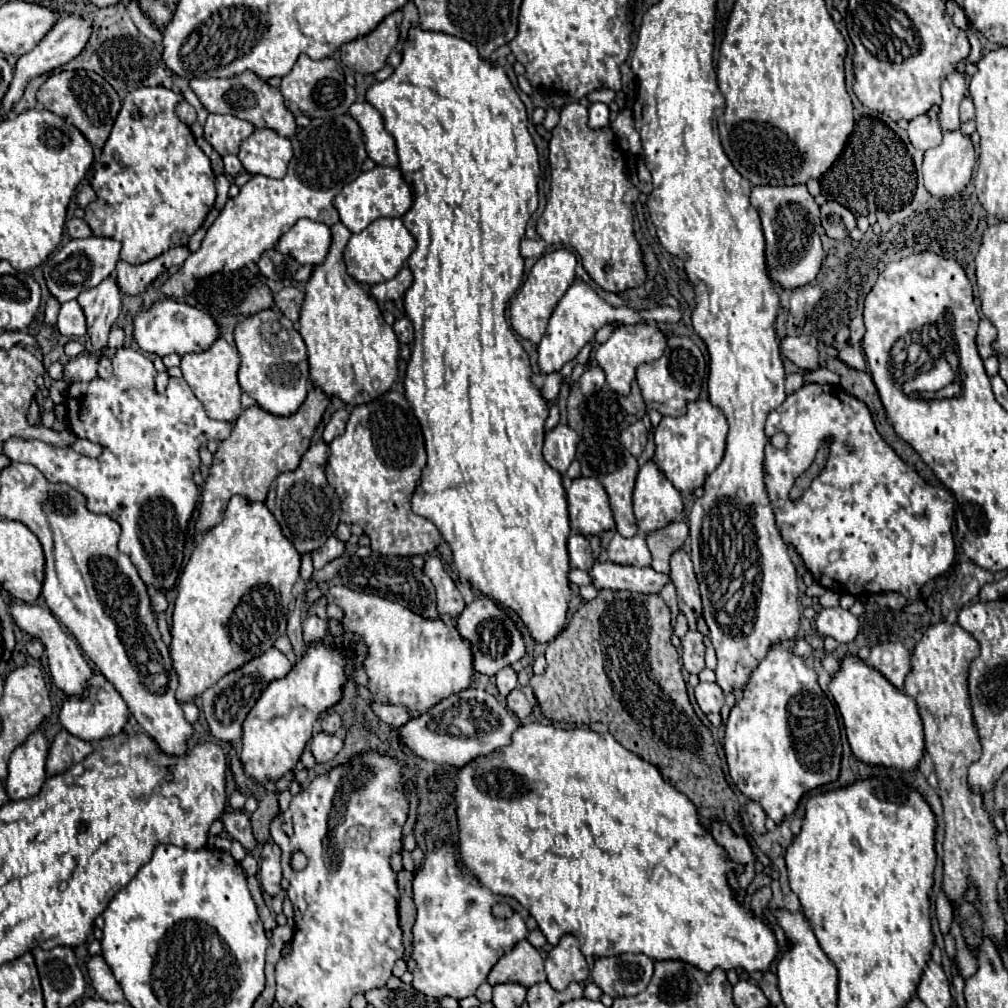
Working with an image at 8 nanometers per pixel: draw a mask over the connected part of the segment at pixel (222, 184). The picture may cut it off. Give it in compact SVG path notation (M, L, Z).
M218 175L216 177L216 191L218 191L218 201L216 201L216 209L222 209L224 203L228 201L228 187L230 187L230 181L226 175Z

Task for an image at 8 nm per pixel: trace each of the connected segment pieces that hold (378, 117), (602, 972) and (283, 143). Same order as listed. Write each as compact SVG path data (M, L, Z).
M356 101L350 107L350 115L356 119L356 123L360 125L362 131L362 141L366 145L366 153L368 157L376 163L376 165L390 165L396 167L398 165L398 155L396 155L396 143L394 137L386 131L384 127L384 119L382 113L378 109L374 109L370 103L366 101Z
M620 953L596 959L592 967L592 979L610 997L612 989L618 997L632 997L646 989L646 985L650 983L652 969L654 961L650 957Z
M256 129L240 147L238 159L244 169L252 175L260 173L266 177L282 179L286 175L286 167L292 159L292 143L290 139L278 135L272 129Z

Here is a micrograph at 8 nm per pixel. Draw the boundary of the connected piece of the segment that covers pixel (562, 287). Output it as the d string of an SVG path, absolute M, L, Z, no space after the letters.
M556 249L556 251L544 253L536 261L528 279L524 281L524 285L520 287L520 291L514 295L514 299L510 303L510 325L514 327L514 331L520 337L530 339L532 343L538 343L542 339L556 303L560 301L560 297L566 293L566 289L570 287L570 283L576 277L574 267L576 267L576 257L568 249Z

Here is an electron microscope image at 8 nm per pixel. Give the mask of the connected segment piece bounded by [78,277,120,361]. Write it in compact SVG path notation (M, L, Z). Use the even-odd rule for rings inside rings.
M106 277L100 285L84 289L78 303L88 319L88 335L93 345L91 355L98 361L108 342L110 325L120 313L120 287L114 277Z

